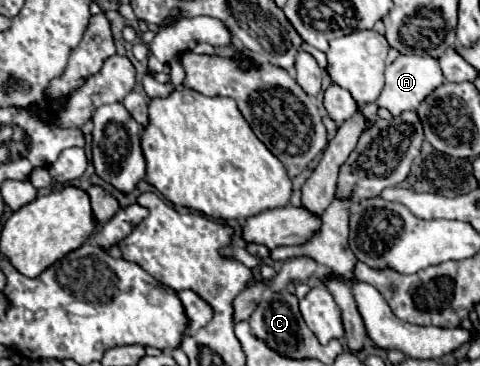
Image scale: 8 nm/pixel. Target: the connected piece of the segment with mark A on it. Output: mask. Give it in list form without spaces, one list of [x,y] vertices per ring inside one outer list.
[[[401,54],[391,66],[387,66],[385,70],[385,88],[381,92],[381,96],[377,98],[375,104],[369,104],[369,106],[363,106],[363,114],[367,118],[367,126],[371,126],[375,122],[375,110],[377,106],[385,106],[393,116],[405,112],[405,110],[415,110],[419,108],[419,104],[437,88],[445,82],[445,76],[441,72],[441,66],[439,66],[439,58],[433,58],[433,56],[417,56],[417,54]]]

